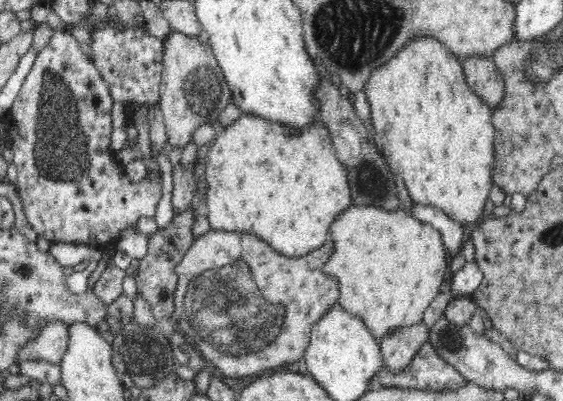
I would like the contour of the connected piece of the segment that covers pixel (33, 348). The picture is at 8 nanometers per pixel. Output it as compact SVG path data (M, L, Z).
M63 322L47 323L34 339L20 348L17 360L46 360L60 364L68 347L69 326L71 324Z

